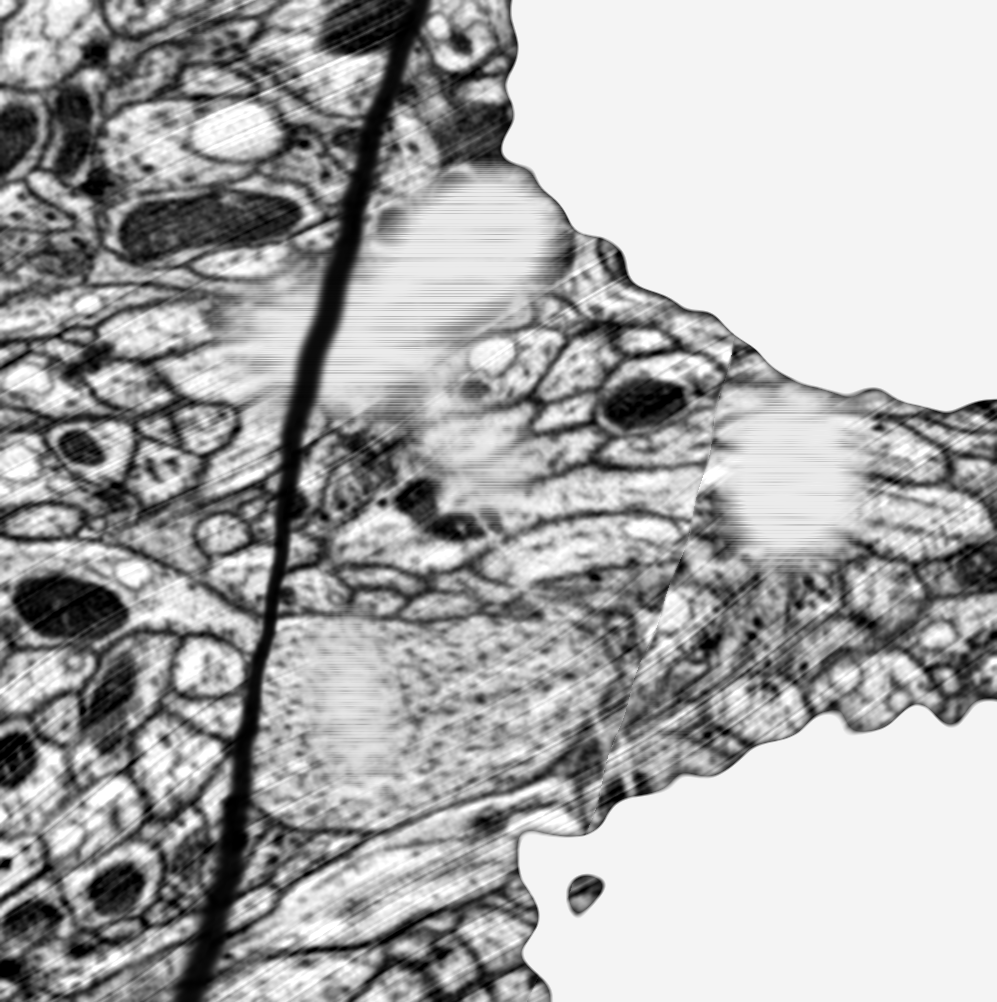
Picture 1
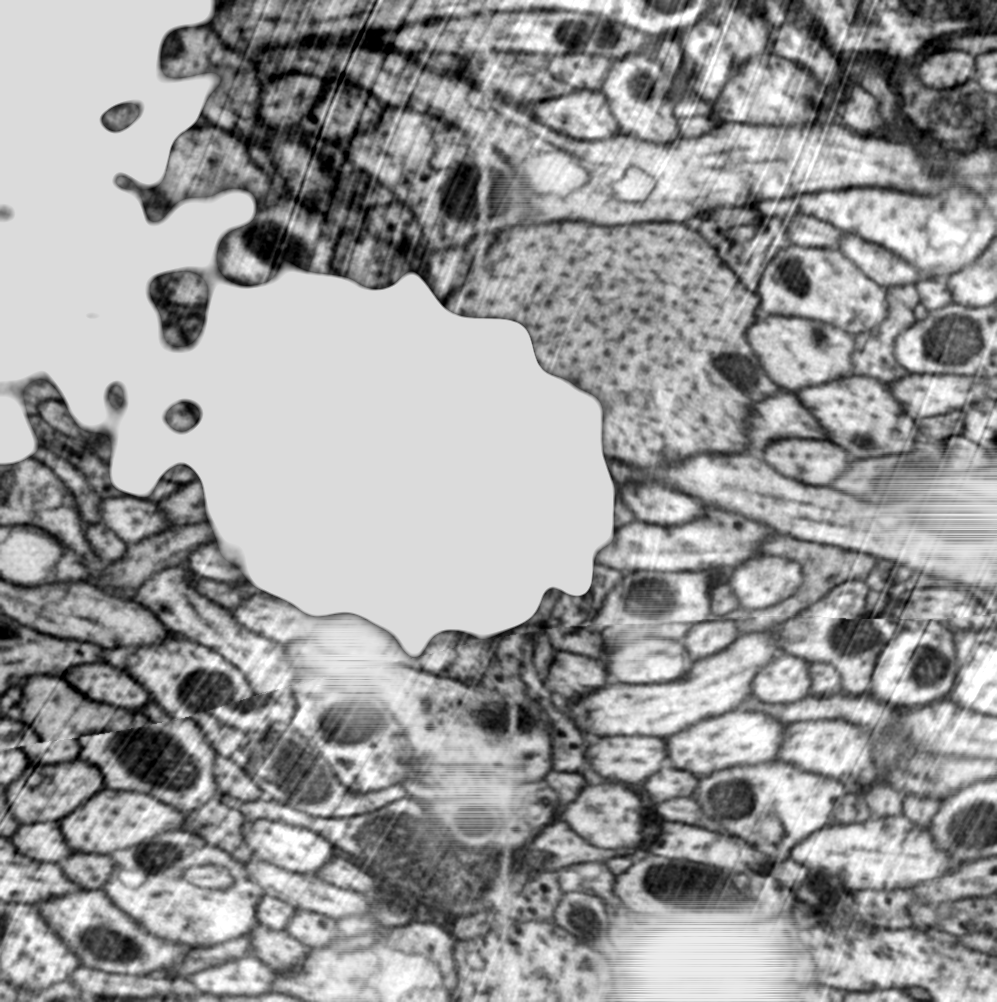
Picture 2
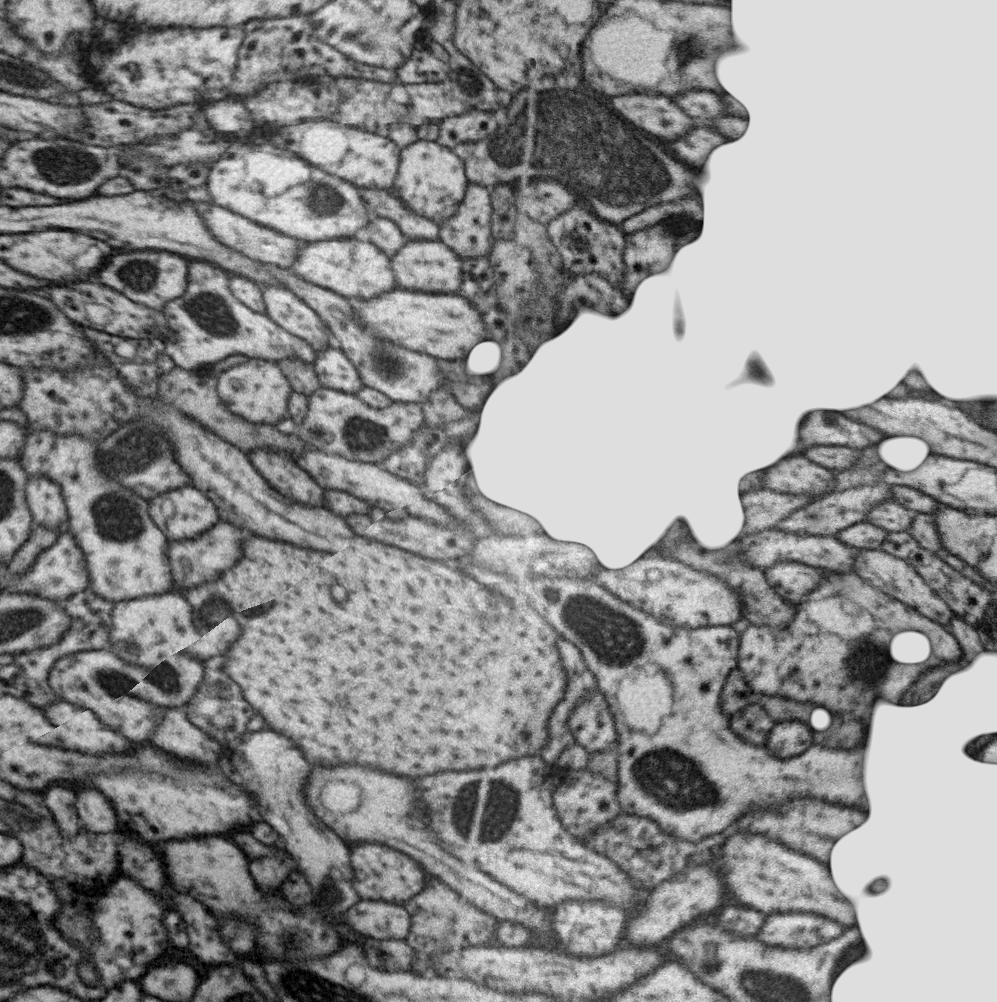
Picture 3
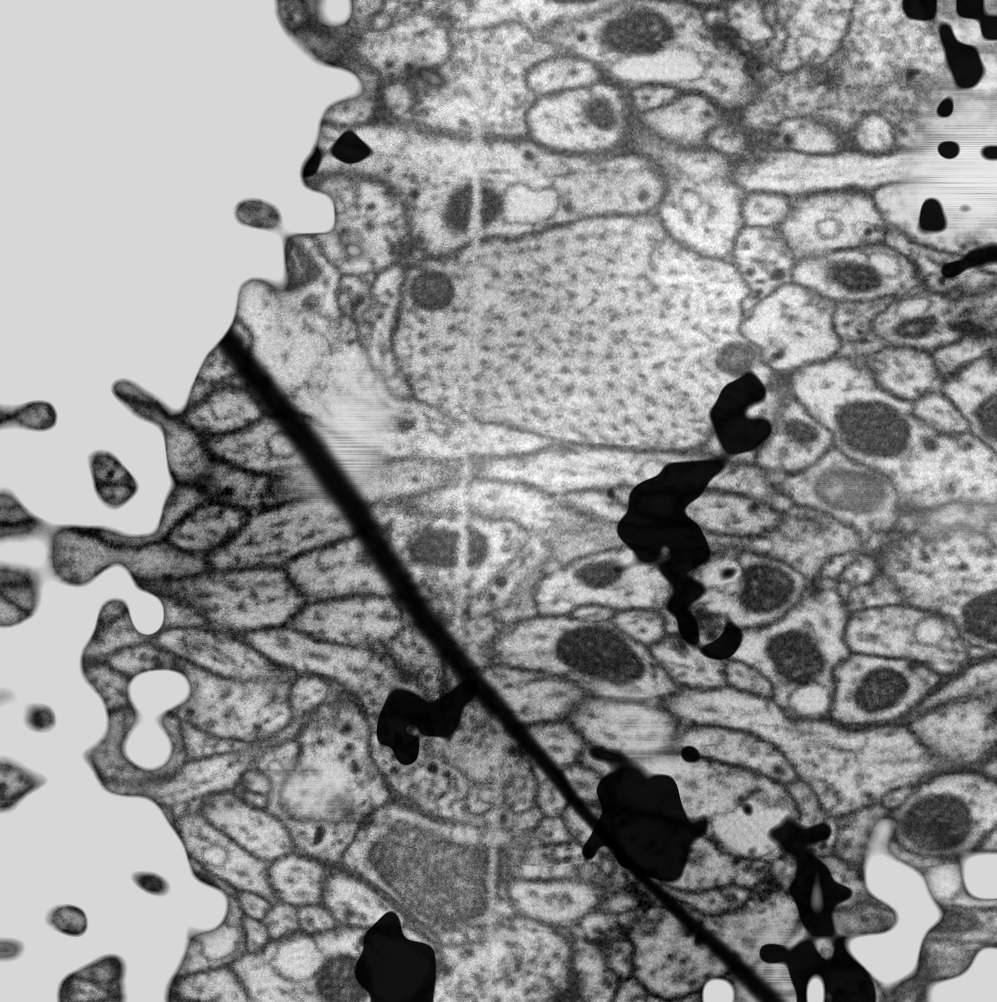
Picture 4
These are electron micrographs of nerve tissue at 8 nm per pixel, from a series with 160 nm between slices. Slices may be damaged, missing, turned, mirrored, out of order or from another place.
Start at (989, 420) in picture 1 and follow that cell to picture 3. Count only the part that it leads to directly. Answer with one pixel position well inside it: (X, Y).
(894, 575)

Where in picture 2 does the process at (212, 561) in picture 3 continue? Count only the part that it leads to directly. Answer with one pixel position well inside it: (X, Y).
(783, 417)

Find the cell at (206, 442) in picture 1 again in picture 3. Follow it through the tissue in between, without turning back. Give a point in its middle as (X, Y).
(289, 311)

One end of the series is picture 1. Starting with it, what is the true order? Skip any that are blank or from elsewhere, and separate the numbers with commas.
1, 2, 3, 4

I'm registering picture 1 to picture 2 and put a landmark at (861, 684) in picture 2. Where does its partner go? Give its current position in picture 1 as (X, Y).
(140, 428)

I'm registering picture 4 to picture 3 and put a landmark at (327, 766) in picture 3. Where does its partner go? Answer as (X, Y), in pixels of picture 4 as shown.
(646, 216)

